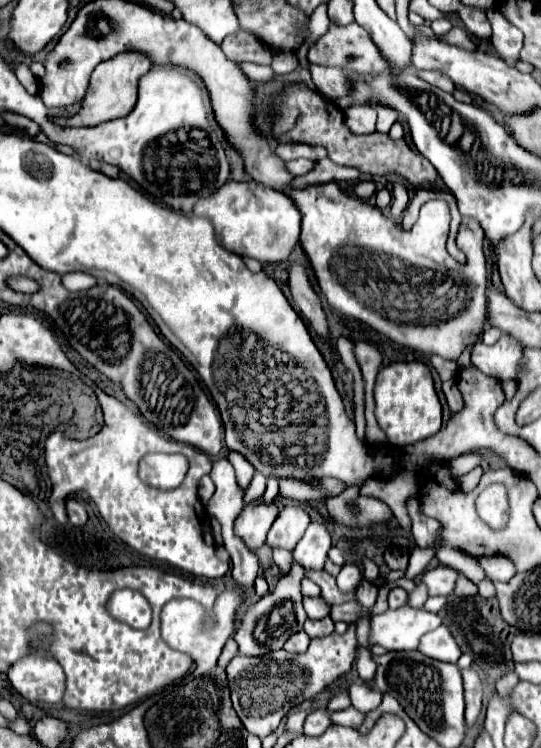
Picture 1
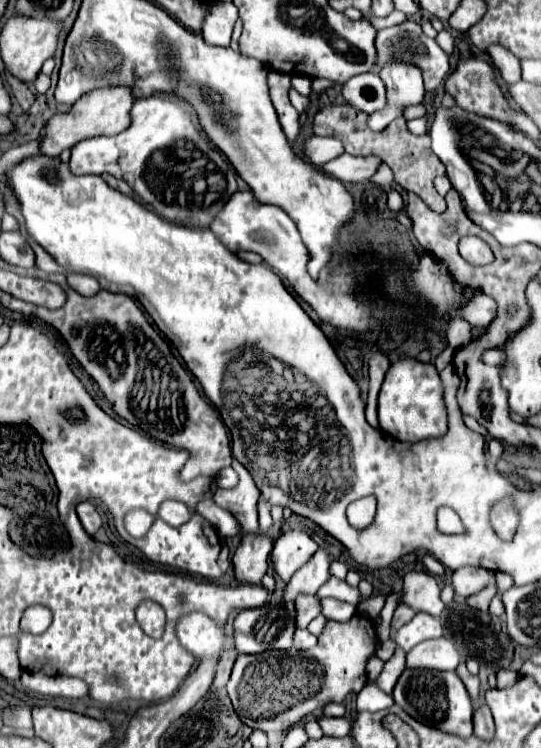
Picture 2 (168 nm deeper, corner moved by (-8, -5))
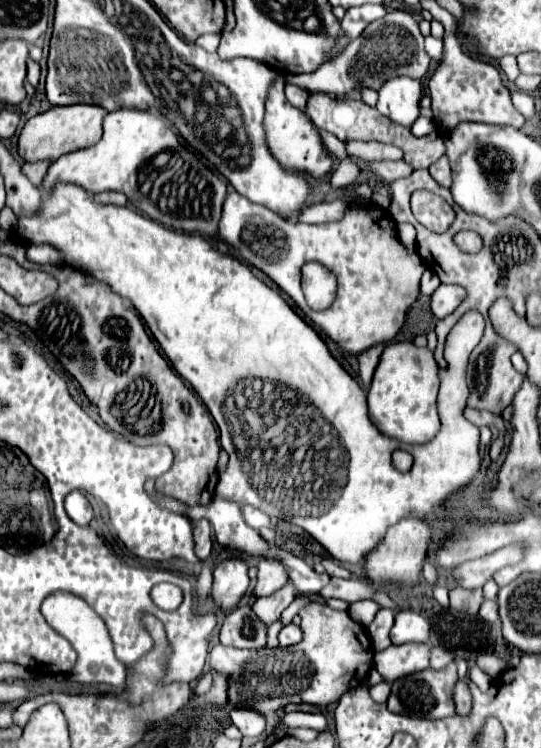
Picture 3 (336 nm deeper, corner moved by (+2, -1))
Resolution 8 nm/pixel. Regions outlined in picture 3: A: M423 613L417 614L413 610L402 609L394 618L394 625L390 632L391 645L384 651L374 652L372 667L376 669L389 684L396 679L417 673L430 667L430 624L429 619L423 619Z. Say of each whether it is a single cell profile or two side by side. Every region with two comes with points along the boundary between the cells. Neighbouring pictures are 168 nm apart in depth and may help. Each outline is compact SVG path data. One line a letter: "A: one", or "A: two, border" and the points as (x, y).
A: two, border (429, 642), (410, 642), (391, 644)

